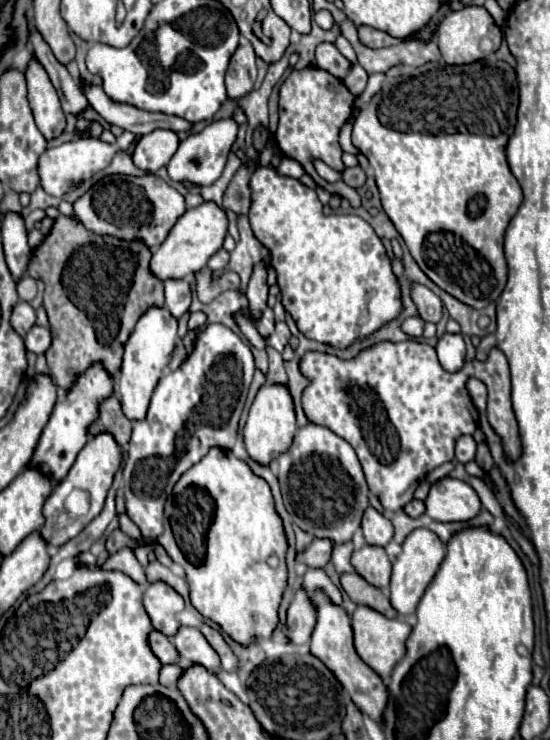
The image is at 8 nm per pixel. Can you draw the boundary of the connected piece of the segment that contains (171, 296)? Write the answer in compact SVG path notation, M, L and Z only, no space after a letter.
M166 280L164 282L164 292L166 292L166 308L180 318L192 302L192 284L186 280Z

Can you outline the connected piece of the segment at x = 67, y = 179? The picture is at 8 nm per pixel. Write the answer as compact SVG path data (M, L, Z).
M124 132L122 136L118 136L116 144L106 144L98 138L90 138L90 140L70 140L70 142L64 142L60 144L58 148L48 148L40 160L38 160L38 176L40 176L40 186L52 194L52 196L62 196L68 192L68 184L78 184L86 178L90 178L94 172L106 168L112 160L112 156L118 152L118 150L126 150L130 148L130 144L134 142L134 134L132 132Z

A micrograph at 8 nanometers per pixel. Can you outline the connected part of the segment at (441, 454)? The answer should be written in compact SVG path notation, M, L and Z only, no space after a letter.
M382 340L360 350L350 360L326 352L306 352L300 360L300 370L310 380L308 388L302 394L302 406L308 420L330 428L356 450L364 476L368 480L368 488L374 496L380 498L384 510L398 510L408 500L412 500L414 492L406 490L416 486L416 482L422 480L422 476L426 476L430 470L438 468L444 462L452 462L454 442L462 434L476 432L478 412L472 404L472 414L470 414L470 394L466 390L466 380L470 377L480 378L488 388L488 422L502 436L508 460L512 462L520 456L518 424L512 412L512 398L510 398L508 360L498 348L490 350L486 362L473 359L466 361L460 372L446 372L440 366L436 350L430 344L418 340L406 340L406 342Z

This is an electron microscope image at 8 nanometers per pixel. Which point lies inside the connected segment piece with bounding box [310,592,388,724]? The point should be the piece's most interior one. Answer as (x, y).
(332, 642)

